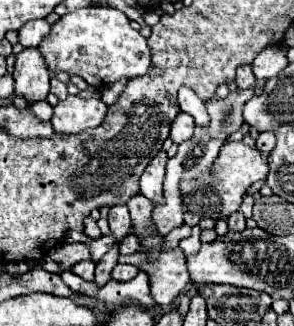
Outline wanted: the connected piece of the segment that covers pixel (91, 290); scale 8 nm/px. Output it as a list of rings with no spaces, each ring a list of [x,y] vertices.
[[[65,270],[61,278],[71,290],[99,298],[113,308],[123,306],[123,304],[139,304],[149,310],[155,306],[149,294],[149,276],[145,276],[143,270],[131,282],[121,284],[117,280],[109,280],[105,286],[97,286],[95,282],[85,282],[83,278],[77,278],[77,274],[73,274],[71,270]]]

